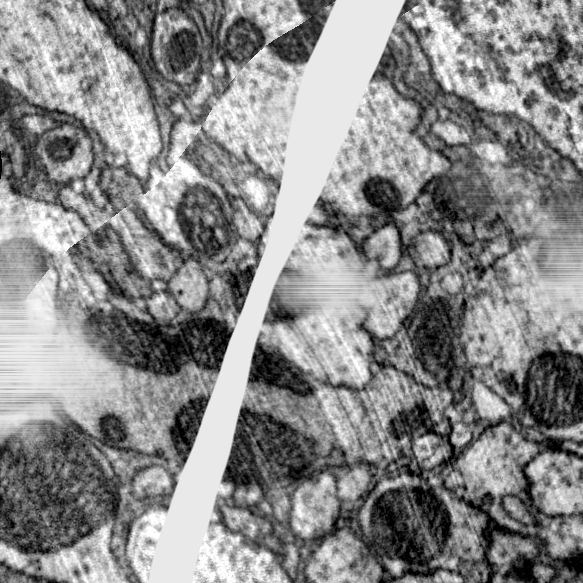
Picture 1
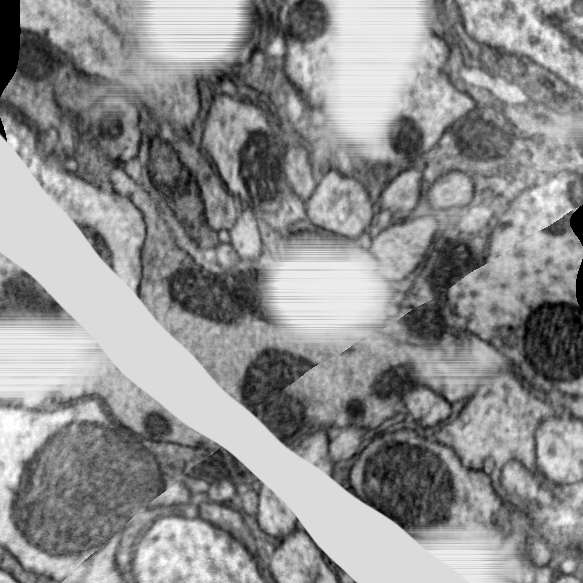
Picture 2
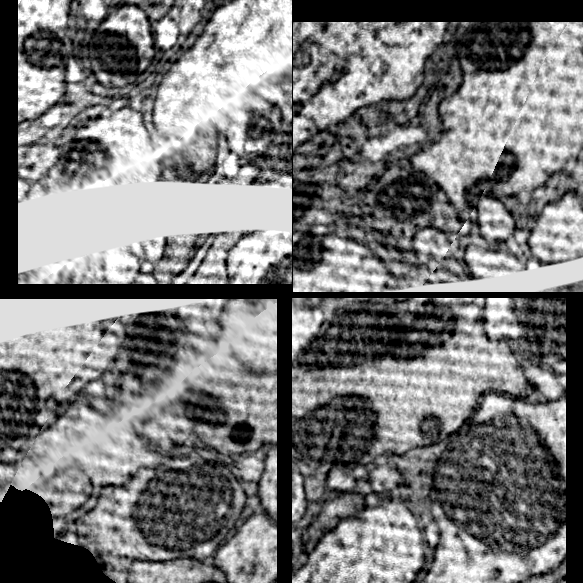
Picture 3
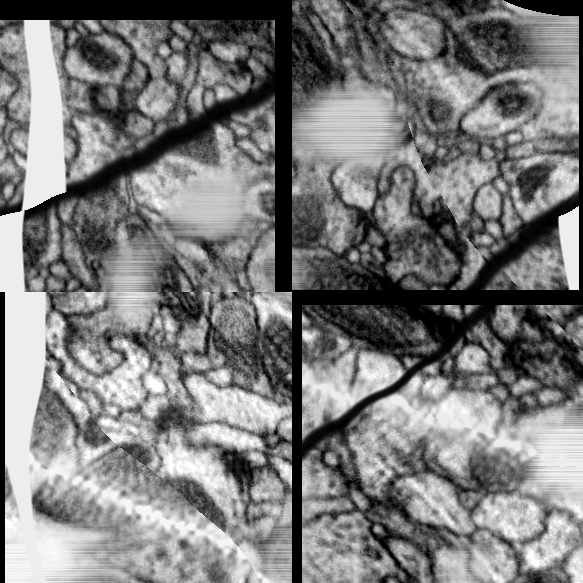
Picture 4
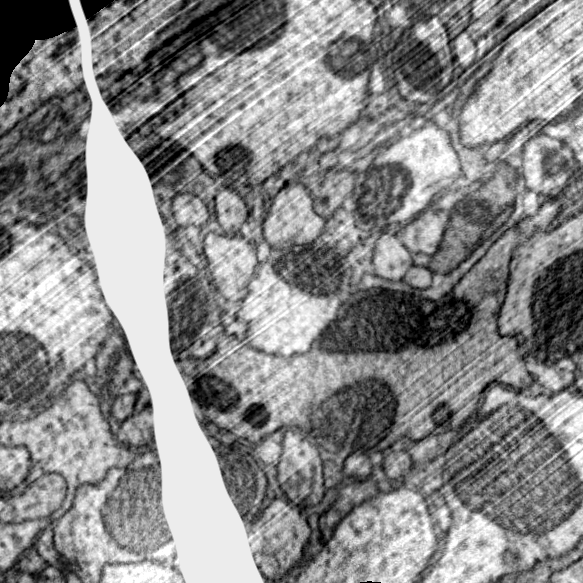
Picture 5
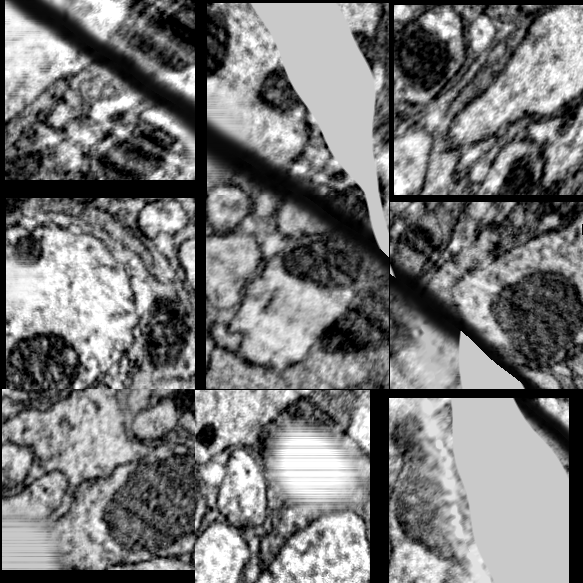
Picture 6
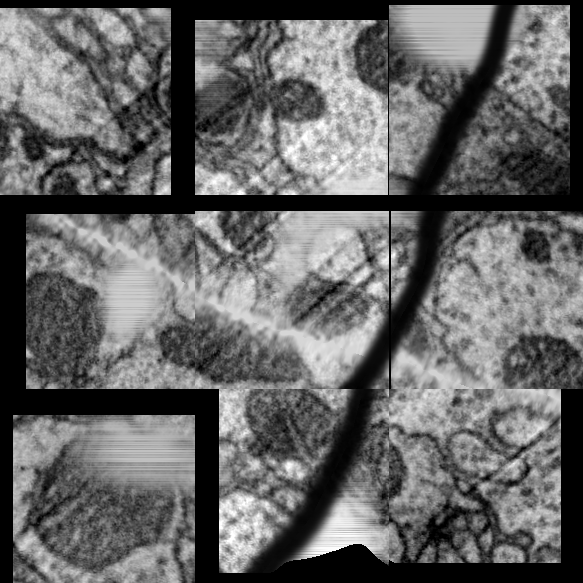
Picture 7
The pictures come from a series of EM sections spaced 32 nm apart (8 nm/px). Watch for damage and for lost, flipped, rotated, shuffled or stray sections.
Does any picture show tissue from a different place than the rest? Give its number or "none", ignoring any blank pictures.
4

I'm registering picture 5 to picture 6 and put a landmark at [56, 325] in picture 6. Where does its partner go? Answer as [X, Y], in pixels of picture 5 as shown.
[24, 323]

